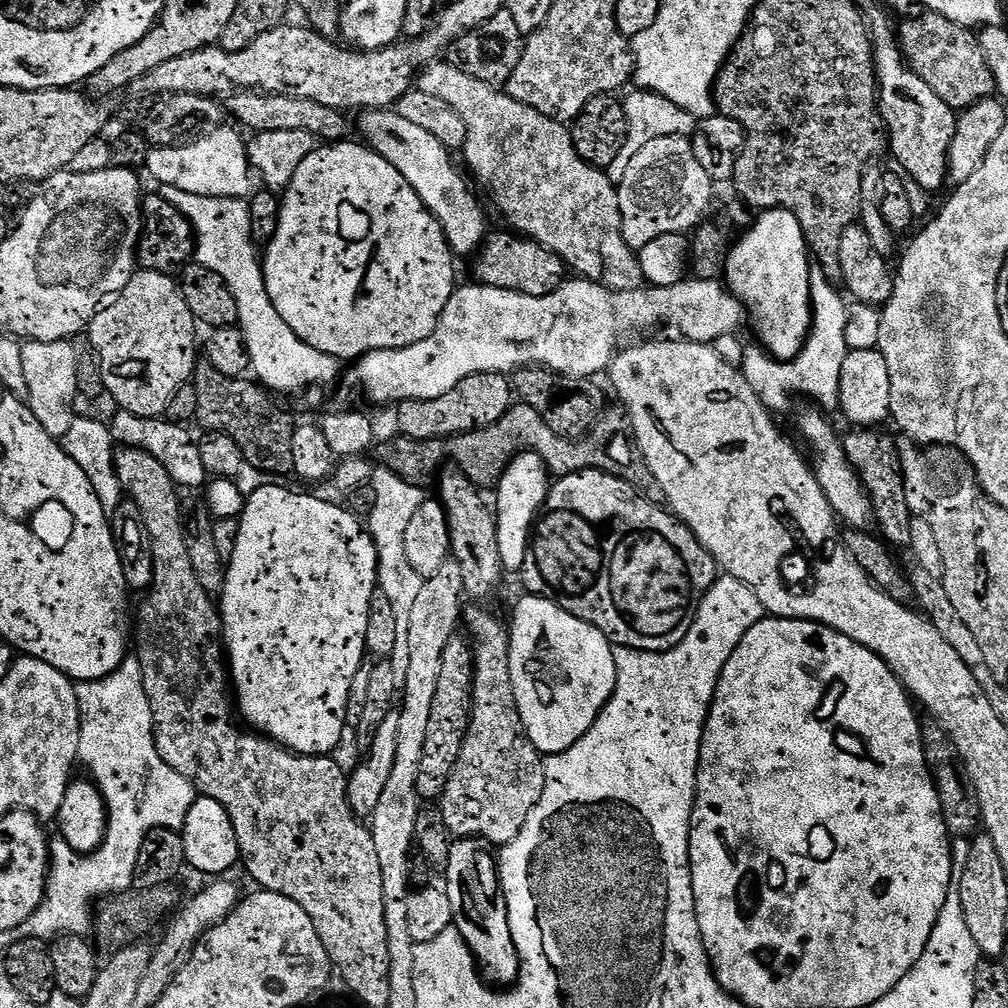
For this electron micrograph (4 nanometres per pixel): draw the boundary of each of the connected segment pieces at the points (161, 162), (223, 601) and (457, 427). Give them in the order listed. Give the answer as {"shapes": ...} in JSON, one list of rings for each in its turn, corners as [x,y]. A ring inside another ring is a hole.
{"shapes":[[[[225,124],[218,131],[193,141],[191,145],[149,151],[145,164],[147,172],[156,180],[155,183],[174,186],[183,193],[210,198],[249,199],[255,179],[251,176],[247,145],[240,136],[242,134],[231,127]]],[[[268,482],[272,484],[264,484],[260,489],[257,490],[253,496],[249,495],[247,497],[244,510],[240,513],[238,519],[240,522],[240,529],[238,530],[238,546],[234,546],[234,558],[230,558],[226,561],[226,568],[228,568],[228,573],[224,576],[224,593],[221,594],[220,600],[218,596],[218,611],[222,621],[222,640],[226,645],[226,656],[230,661],[230,668],[232,664],[232,676],[230,675],[231,683],[234,685],[234,696],[240,699],[240,708],[238,704],[238,712],[245,716],[249,720],[251,727],[255,729],[257,733],[263,734],[273,740],[276,743],[281,744],[284,748],[289,748],[291,752],[295,752],[298,756],[326,756],[335,753],[335,748],[339,746],[340,739],[344,736],[344,723],[348,720],[348,695],[353,695],[354,685],[357,683],[358,677],[362,671],[363,656],[366,656],[363,650],[364,644],[362,641],[362,636],[358,631],[358,623],[362,621],[367,614],[371,615],[373,613],[372,609],[372,595],[377,595],[378,592],[378,569],[380,567],[380,560],[376,557],[376,546],[374,541],[372,541],[372,533],[365,530],[360,524],[347,512],[344,508],[339,508],[336,504],[331,504],[328,500],[319,500],[316,496],[307,496],[304,492],[291,492],[288,488],[283,488],[283,483],[280,482]]],[[[499,372],[474,374],[450,394],[429,400],[402,400],[398,405],[396,420],[400,423],[399,435],[412,440],[445,440],[448,436],[462,436],[467,432],[477,432],[486,426],[494,426],[498,418],[507,414],[514,403],[514,388],[507,375]]]]}

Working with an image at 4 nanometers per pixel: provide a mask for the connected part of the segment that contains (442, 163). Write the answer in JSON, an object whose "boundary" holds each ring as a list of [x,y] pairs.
{"boundary":[[[395,110],[365,111],[359,118],[363,143],[377,152],[390,166],[394,166],[410,182],[410,186],[432,211],[436,221],[443,224],[448,245],[457,257],[479,253],[489,235],[488,220],[480,200],[468,189],[462,173],[452,161],[453,153],[434,134],[414,126],[414,122],[402,118]]]}

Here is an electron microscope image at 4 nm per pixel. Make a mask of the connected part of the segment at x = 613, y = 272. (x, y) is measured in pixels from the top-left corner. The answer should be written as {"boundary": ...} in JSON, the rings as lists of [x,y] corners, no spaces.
{"boundary":[[[444,63],[431,65],[419,77],[419,91],[434,94],[434,98],[442,98],[442,102],[446,102],[446,106],[453,108],[462,118],[468,134],[462,155],[496,195],[496,202],[504,211],[505,218],[513,224],[511,227],[563,258],[565,265],[571,271],[572,268],[576,271],[573,273],[583,279],[593,280],[610,292],[629,292],[645,287],[639,255],[624,236],[618,188],[613,177],[607,171],[587,164],[580,157],[572,141],[571,131],[561,121],[552,120],[546,114],[538,114],[538,110],[518,102],[507,91],[466,74],[455,63]]]}

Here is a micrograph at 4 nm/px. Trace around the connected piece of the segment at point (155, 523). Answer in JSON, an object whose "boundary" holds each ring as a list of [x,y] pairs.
{"boundary":[[[121,447],[115,453],[114,463],[121,489],[126,493],[129,501],[137,504],[140,511],[144,536],[146,541],[148,540],[146,548],[152,555],[152,564],[158,564],[158,558],[164,558],[164,566],[168,564],[166,558],[194,560],[193,553],[189,551],[188,540],[184,537],[184,520],[180,517],[178,485],[171,480],[162,463],[142,449],[127,447]]]}

